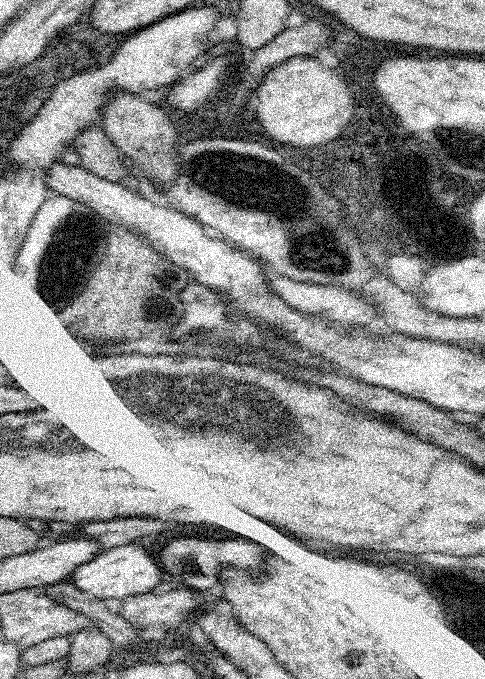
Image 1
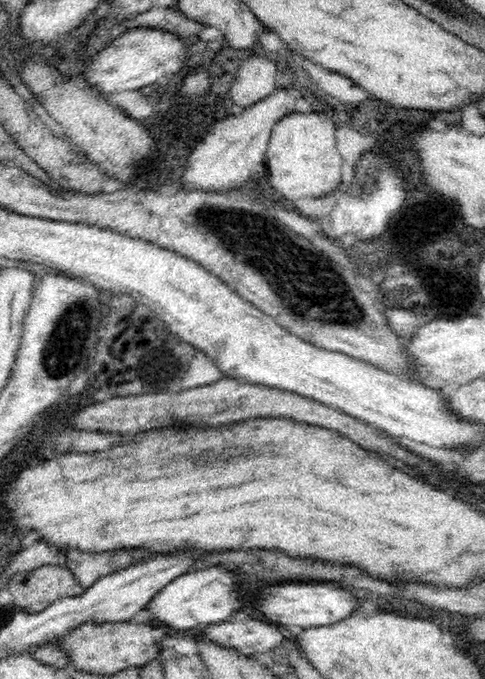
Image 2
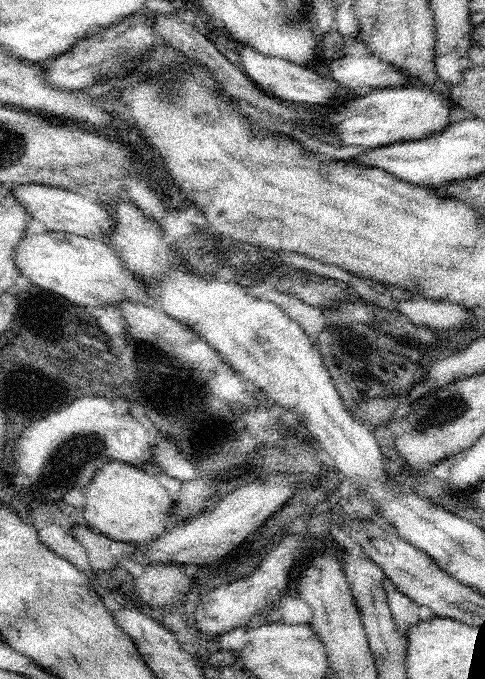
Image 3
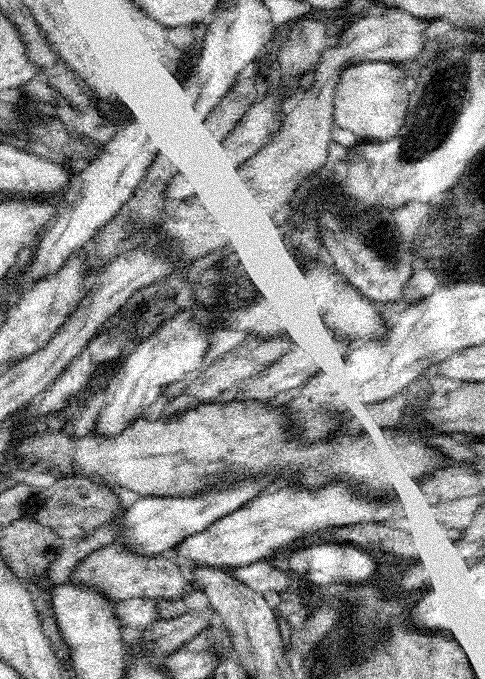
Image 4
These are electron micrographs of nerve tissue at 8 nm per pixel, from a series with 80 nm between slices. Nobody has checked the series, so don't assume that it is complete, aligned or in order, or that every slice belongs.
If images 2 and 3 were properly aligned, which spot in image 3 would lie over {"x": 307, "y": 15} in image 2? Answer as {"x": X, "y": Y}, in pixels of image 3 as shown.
{"x": 71, "y": 615}

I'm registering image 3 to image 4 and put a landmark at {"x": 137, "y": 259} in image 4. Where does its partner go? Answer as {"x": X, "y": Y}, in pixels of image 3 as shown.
{"x": 360, "y": 422}

